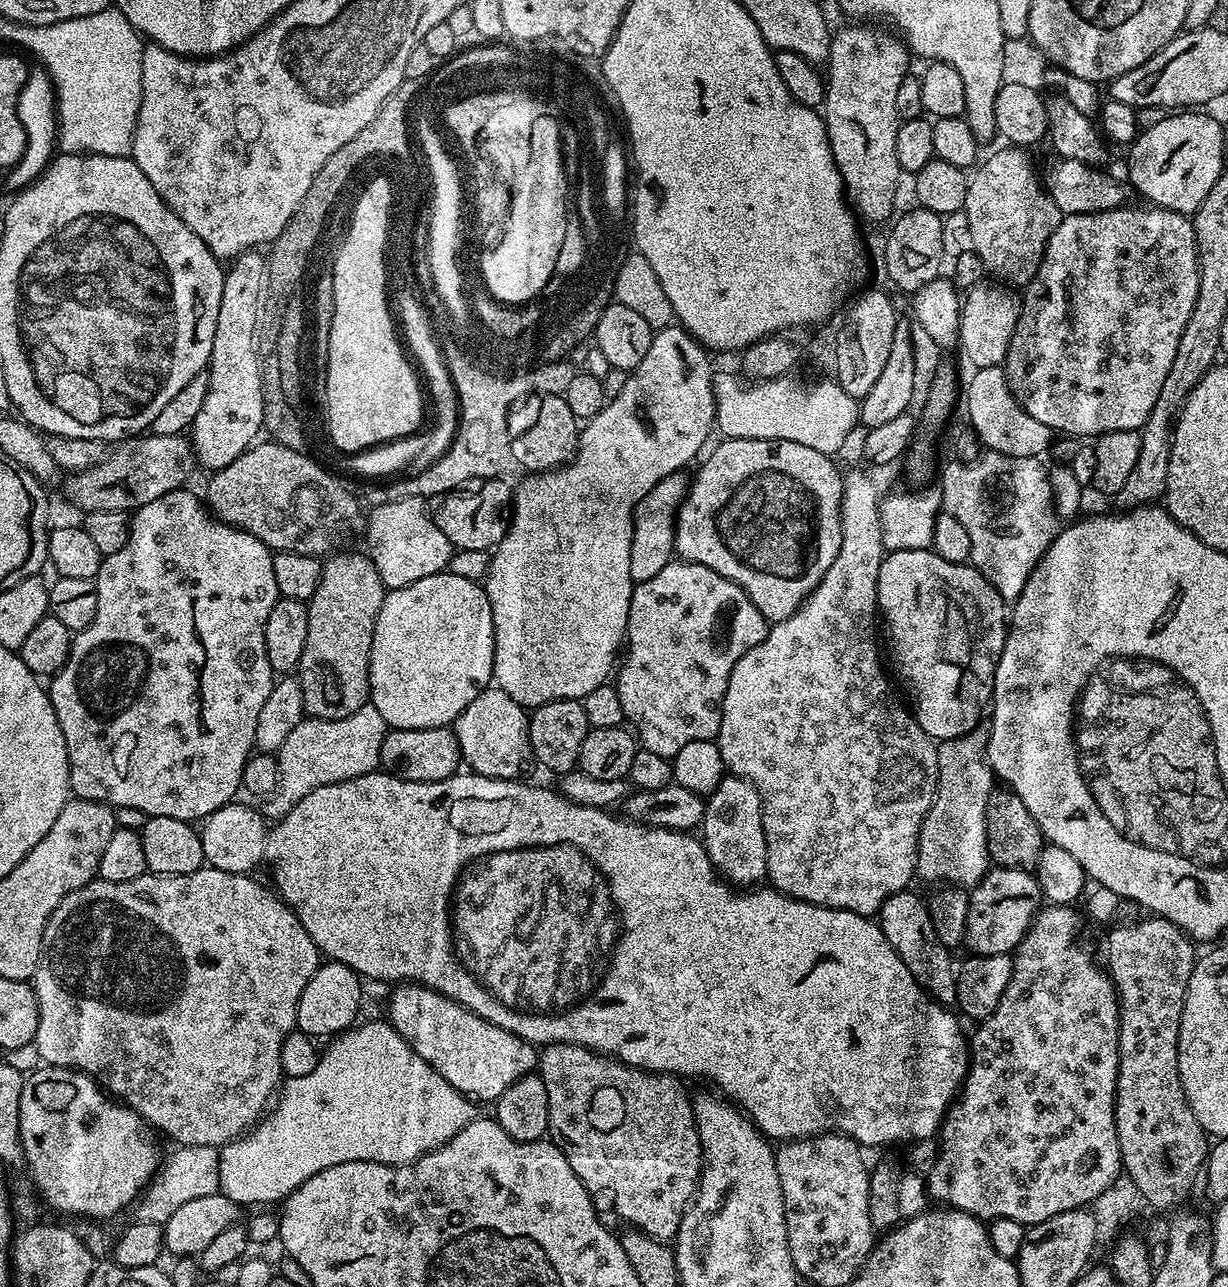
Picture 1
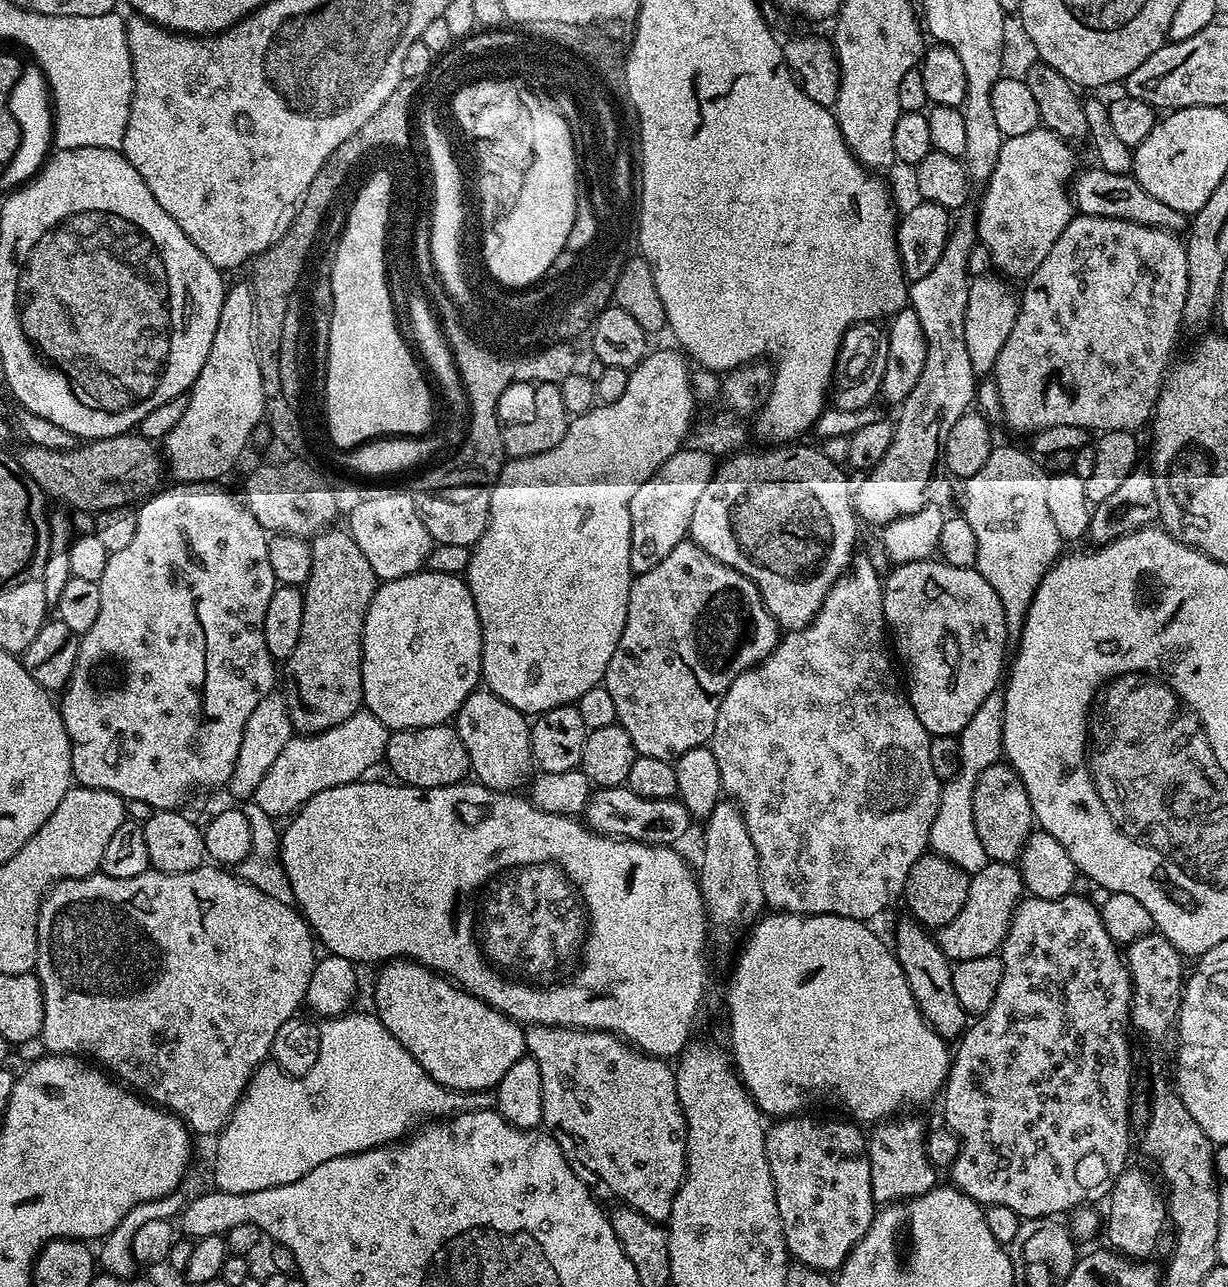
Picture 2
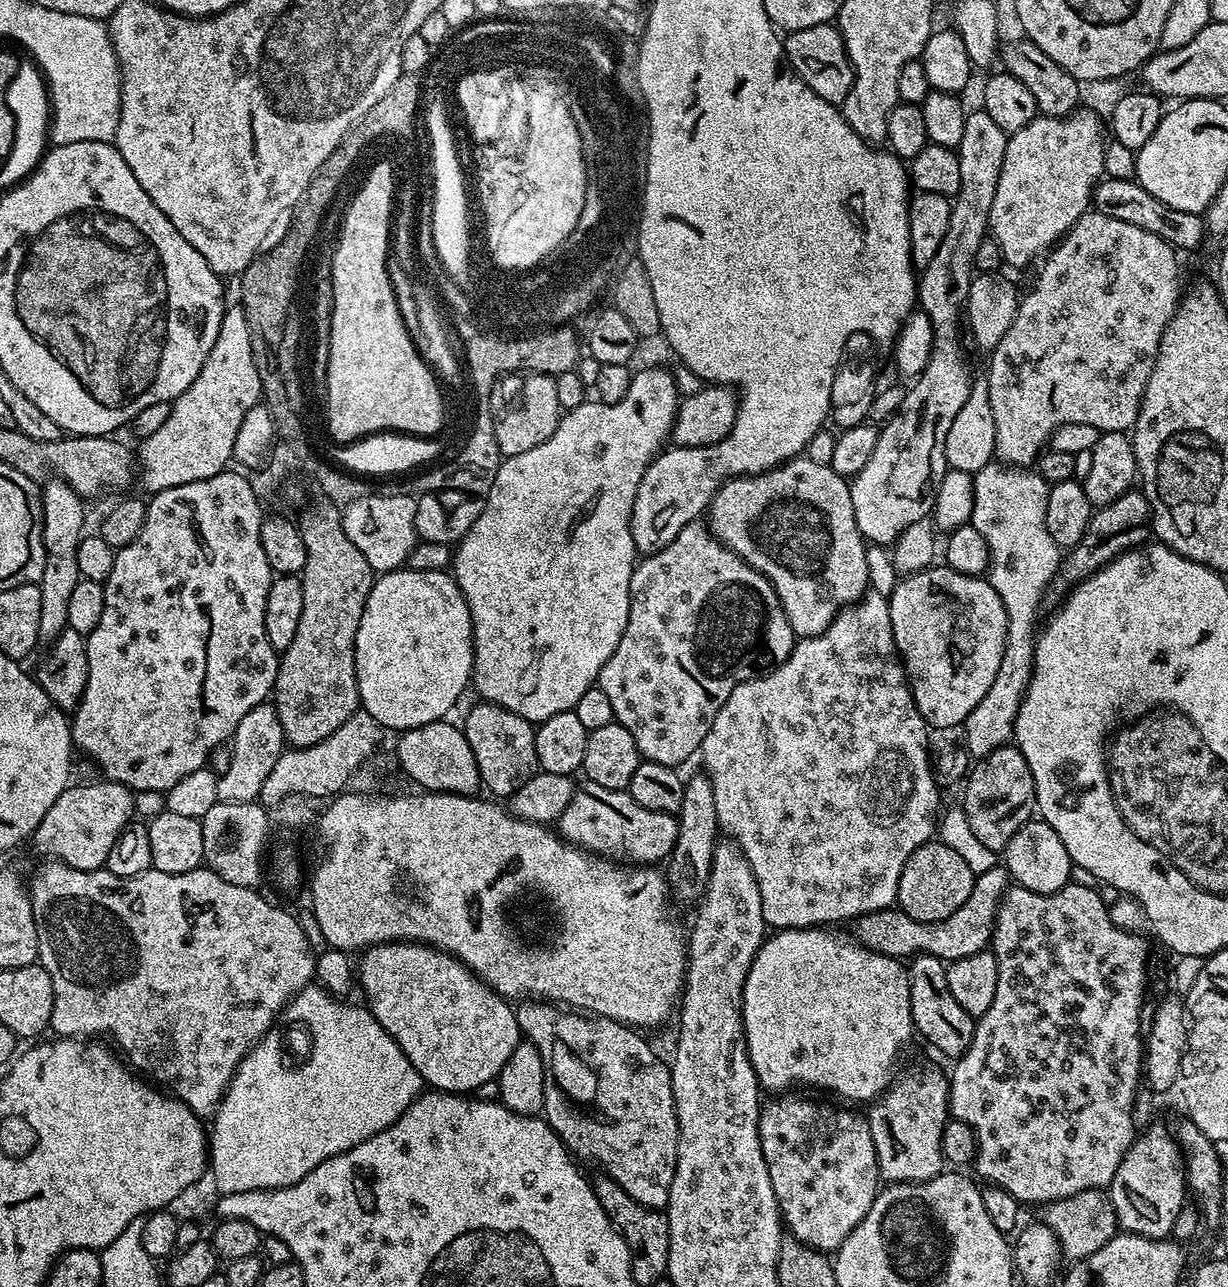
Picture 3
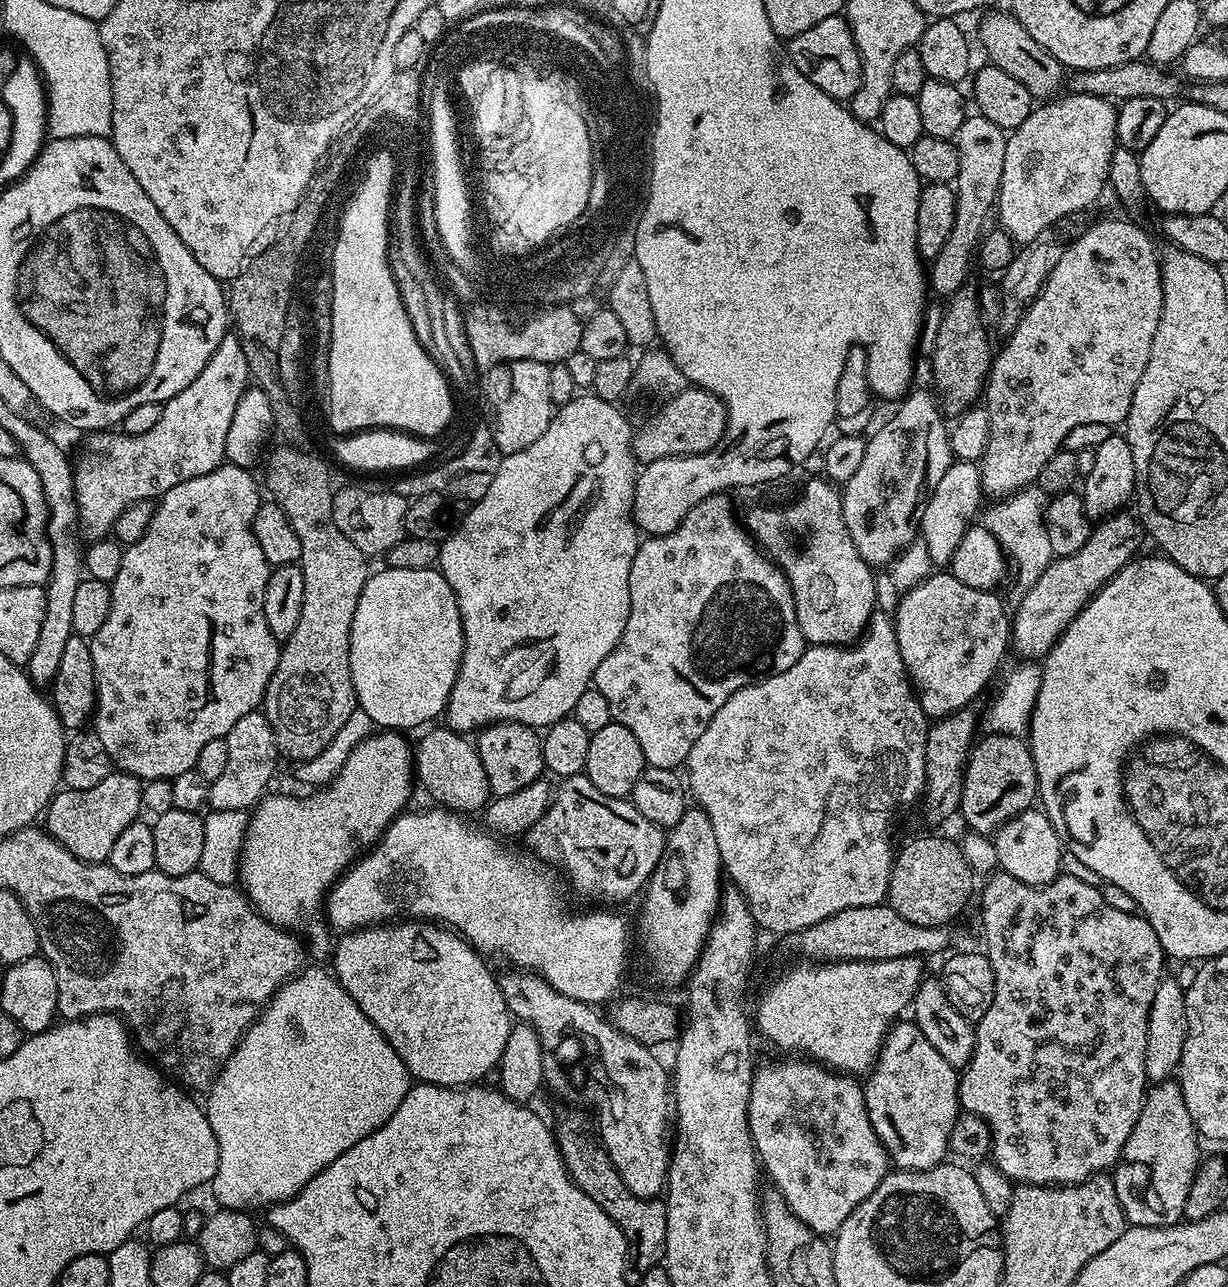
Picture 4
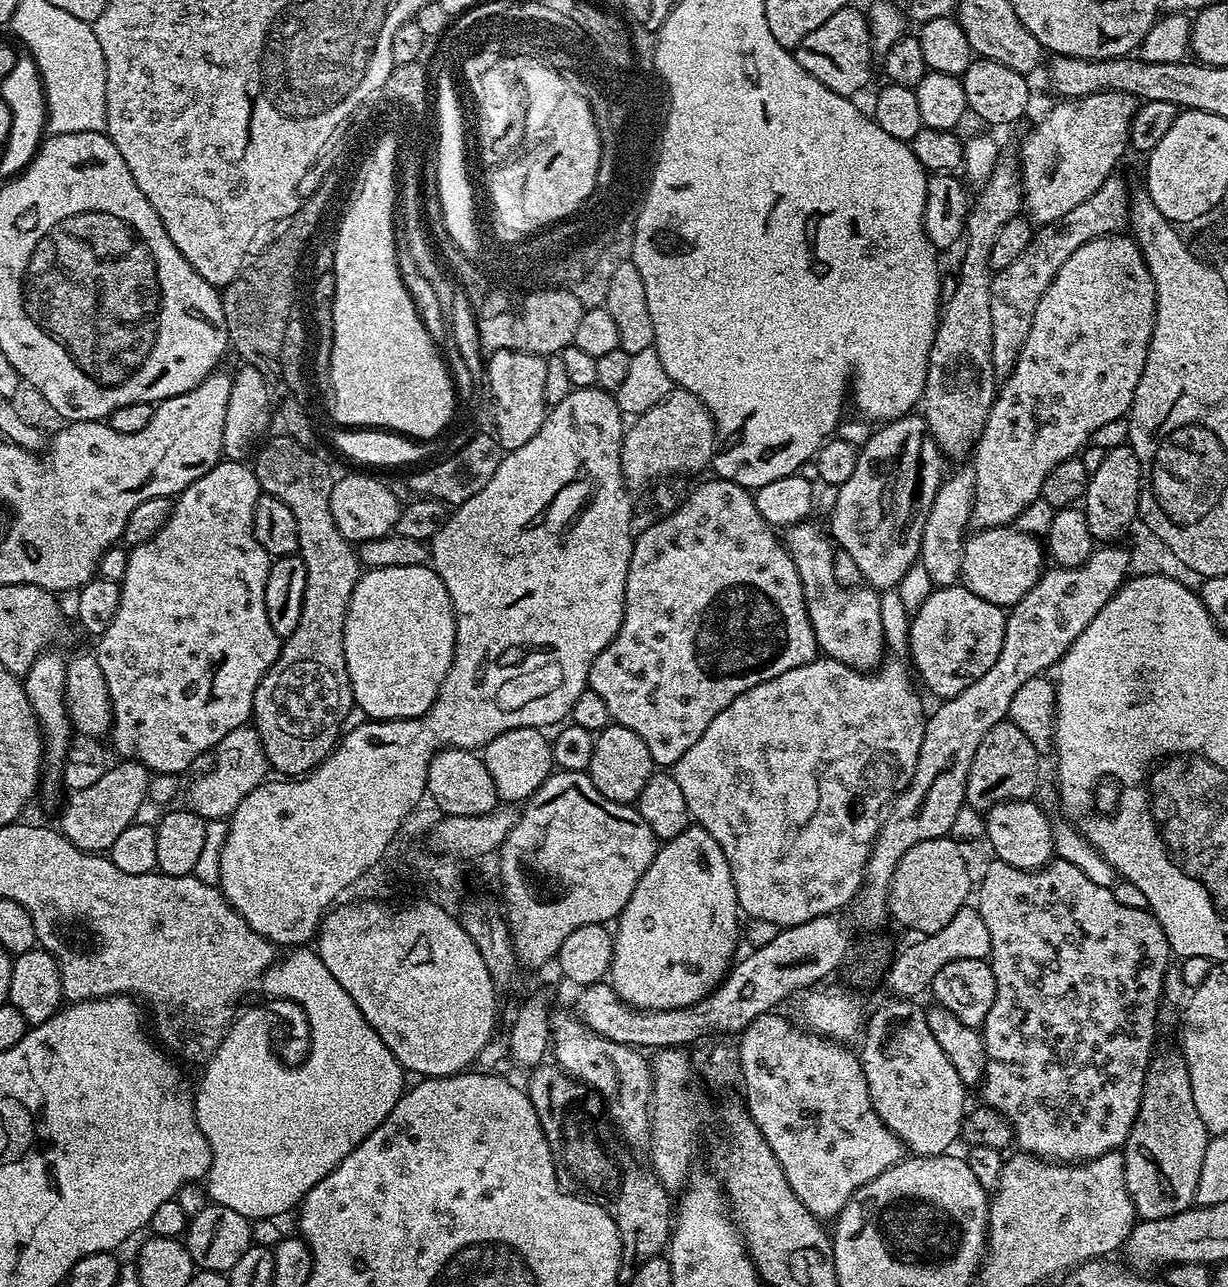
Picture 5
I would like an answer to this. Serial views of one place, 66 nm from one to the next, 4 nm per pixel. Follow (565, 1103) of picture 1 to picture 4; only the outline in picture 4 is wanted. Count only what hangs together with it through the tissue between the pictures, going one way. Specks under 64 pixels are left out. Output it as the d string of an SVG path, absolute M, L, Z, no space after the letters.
M507 970L508 972L499 973L500 989L502 990L502 998L506 998L506 1006L509 1012L517 1021L526 1023L538 1034L538 1038L542 1042L542 1050L544 1051L544 1078L547 1087L552 1087L558 1095L564 1100L581 1100L584 1104L589 1104L596 1111L596 1128L598 1139L604 1145L604 1149L608 1151L608 1157L612 1165L618 1170L618 1174L622 1178L622 1182L636 1196L642 1196L647 1200L659 1197L665 1191L668 1182L668 1161L670 1159L670 1072L660 1065L660 1060L655 1056L653 1049L647 1044L639 1044L634 1042L634 1038L630 1038L626 1034L622 1034L617 1028L613 1027L611 1021L599 1016L597 1009L590 1004L583 1004L581 1000L574 998L566 998L566 994L562 994L558 990L554 990L554 986L550 986L540 976L527 970Z

